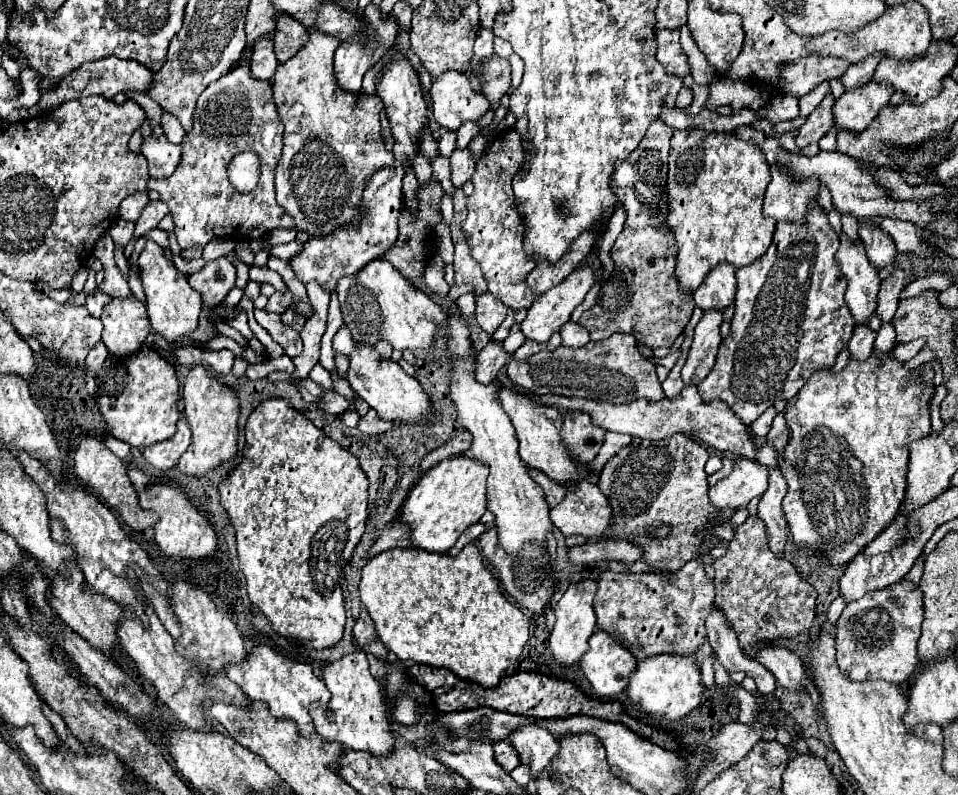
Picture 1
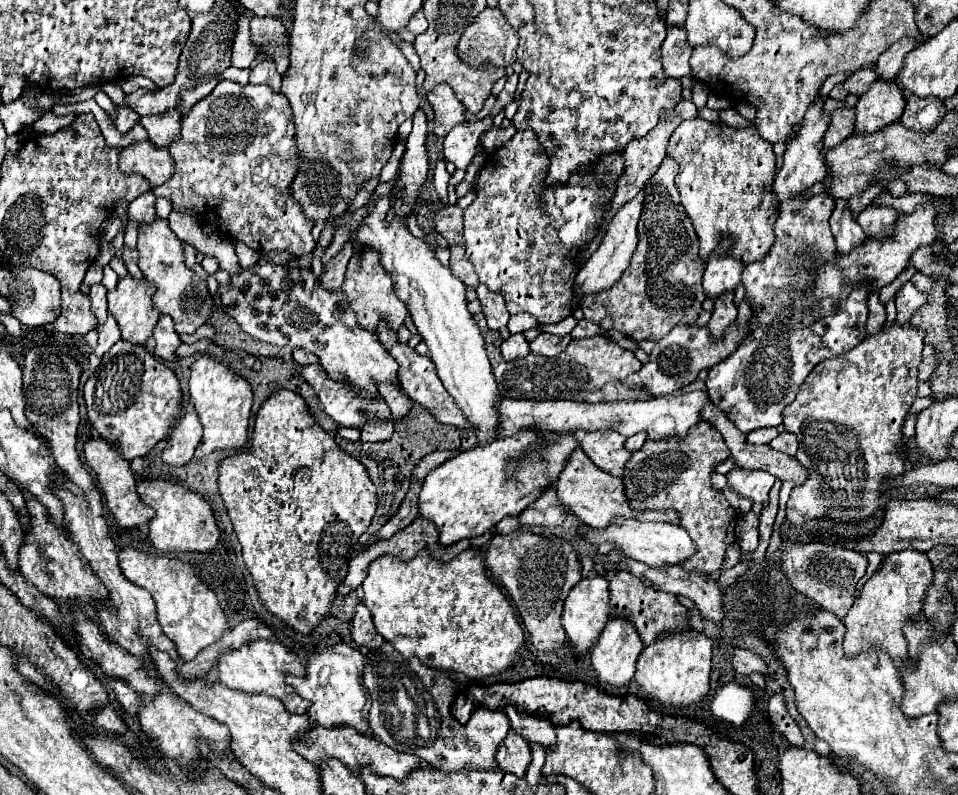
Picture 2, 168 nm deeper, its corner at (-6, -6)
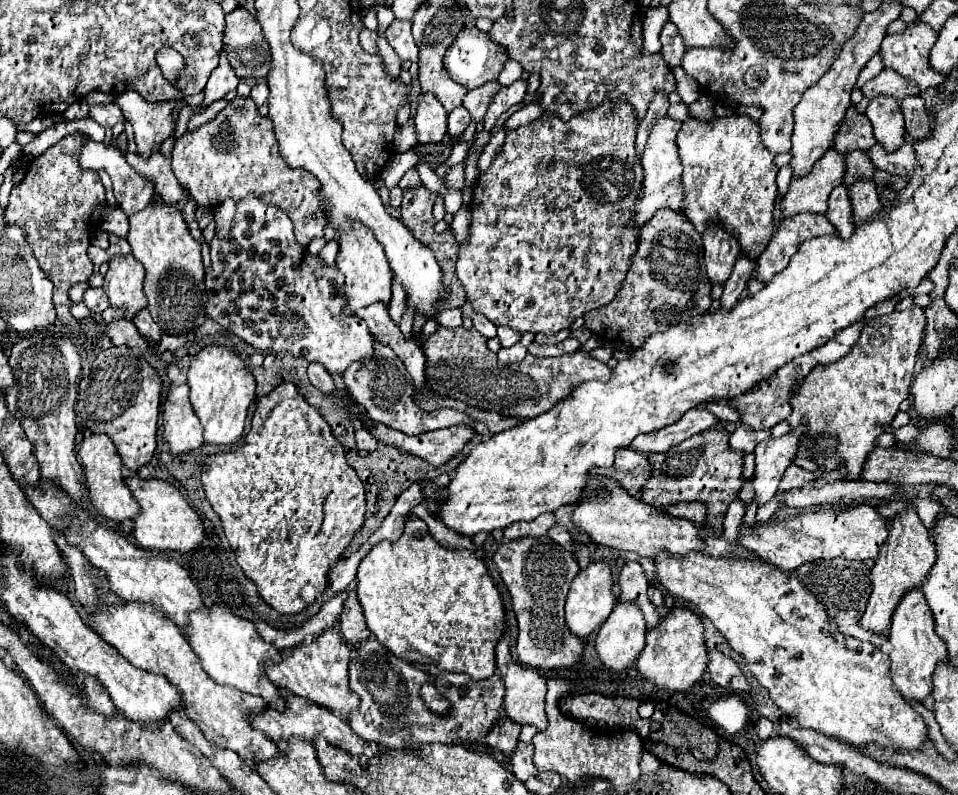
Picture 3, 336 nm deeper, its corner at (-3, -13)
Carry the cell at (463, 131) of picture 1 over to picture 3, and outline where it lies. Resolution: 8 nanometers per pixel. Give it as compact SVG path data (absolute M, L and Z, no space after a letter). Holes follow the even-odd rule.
M528 104L506 121L504 124L505 130L510 131L521 125L528 125L531 121L541 117L544 111L538 104Z

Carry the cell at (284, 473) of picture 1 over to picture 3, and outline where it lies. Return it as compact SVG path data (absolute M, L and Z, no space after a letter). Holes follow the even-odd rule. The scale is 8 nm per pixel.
M281 383L267 397L259 399L245 443L235 451L209 455L201 471L201 483L205 497L221 519L237 563L253 579L259 595L279 613L299 613L315 601L319 591L327 589L331 565L337 563L365 517L365 489L361 479L347 465L343 447L333 437L327 421L299 395L293 383ZM327 511L333 517L329 527L325 527Z

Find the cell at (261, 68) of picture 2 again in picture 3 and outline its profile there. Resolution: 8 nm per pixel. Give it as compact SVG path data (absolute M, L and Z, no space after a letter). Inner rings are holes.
M265 83L255 85L253 91L251 91L251 99L255 101L255 105L259 107L259 113L261 113L263 117L267 115L267 95L269 95L269 91L267 91L267 85L265 85Z

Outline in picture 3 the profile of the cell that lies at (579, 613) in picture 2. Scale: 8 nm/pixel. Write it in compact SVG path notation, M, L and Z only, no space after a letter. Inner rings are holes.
M599 561L589 563L585 569L577 573L565 601L565 621L571 633L575 633L577 637L587 637L603 625L603 621L609 617L611 609L617 603L611 587L613 587L613 579L611 579L611 569L607 563L599 563Z

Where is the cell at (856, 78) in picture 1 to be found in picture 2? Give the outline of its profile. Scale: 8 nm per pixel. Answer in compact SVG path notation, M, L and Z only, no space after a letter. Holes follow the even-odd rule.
M904 36L902 40L894 42L886 52L880 54L880 58L878 58L876 64L874 64L874 72L876 72L878 80L888 82L888 80L894 80L894 78L896 78L898 70L902 68L904 56L906 56L910 50L914 50L914 42L912 42L912 40L914 40L914 38Z

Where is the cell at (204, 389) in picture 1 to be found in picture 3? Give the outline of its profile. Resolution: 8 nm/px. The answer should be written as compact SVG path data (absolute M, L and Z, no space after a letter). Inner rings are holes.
M207 345L191 359L191 367L189 367L187 377L189 377L187 381L191 387L191 405L197 413L197 417L201 419L201 425L205 427L205 441L213 443L213 445L237 443L239 437L243 435L243 429L245 429L247 409L255 397L255 377L247 371L245 363L231 349L227 349L223 345Z

